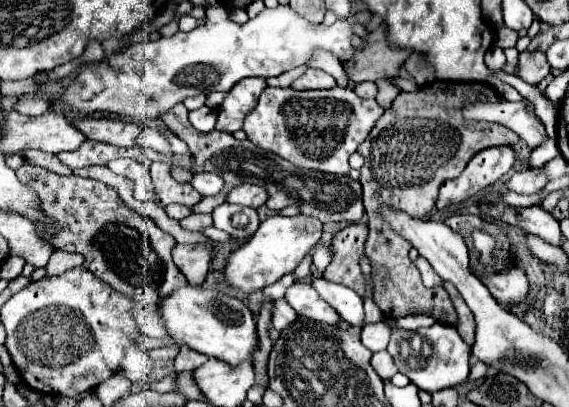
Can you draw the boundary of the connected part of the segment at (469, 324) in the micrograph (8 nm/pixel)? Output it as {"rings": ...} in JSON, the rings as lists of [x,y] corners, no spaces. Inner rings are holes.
{"rings":[[[443,281],[443,287],[445,291],[449,293],[453,305],[455,305],[455,311],[459,315],[459,323],[457,323],[457,331],[459,335],[463,337],[463,341],[467,345],[473,345],[473,339],[475,339],[475,319],[473,319],[473,313],[471,309],[465,305],[463,297],[457,293],[457,289],[453,285],[449,285],[449,281]]]}

